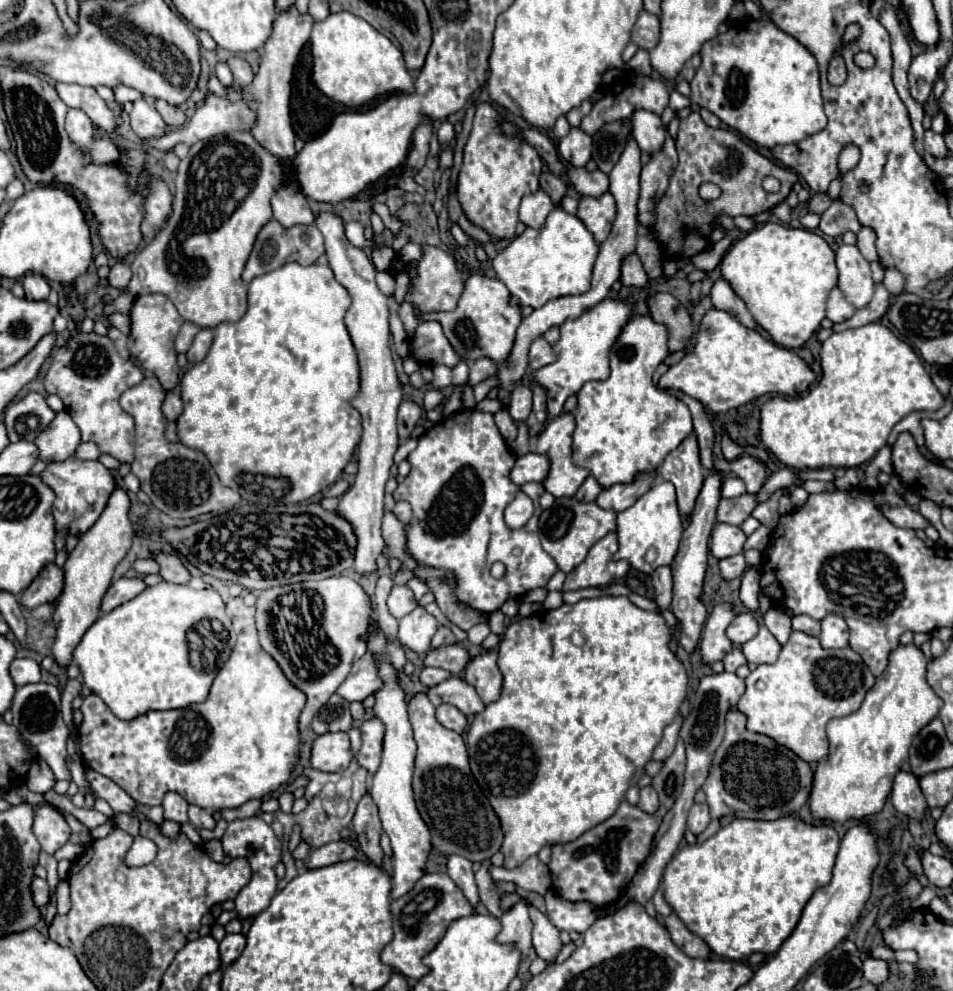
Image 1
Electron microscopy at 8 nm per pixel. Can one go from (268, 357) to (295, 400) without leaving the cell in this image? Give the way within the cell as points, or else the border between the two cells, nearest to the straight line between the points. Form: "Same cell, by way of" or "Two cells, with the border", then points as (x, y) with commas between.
Same cell, by way of (283, 386), (288, 398)

